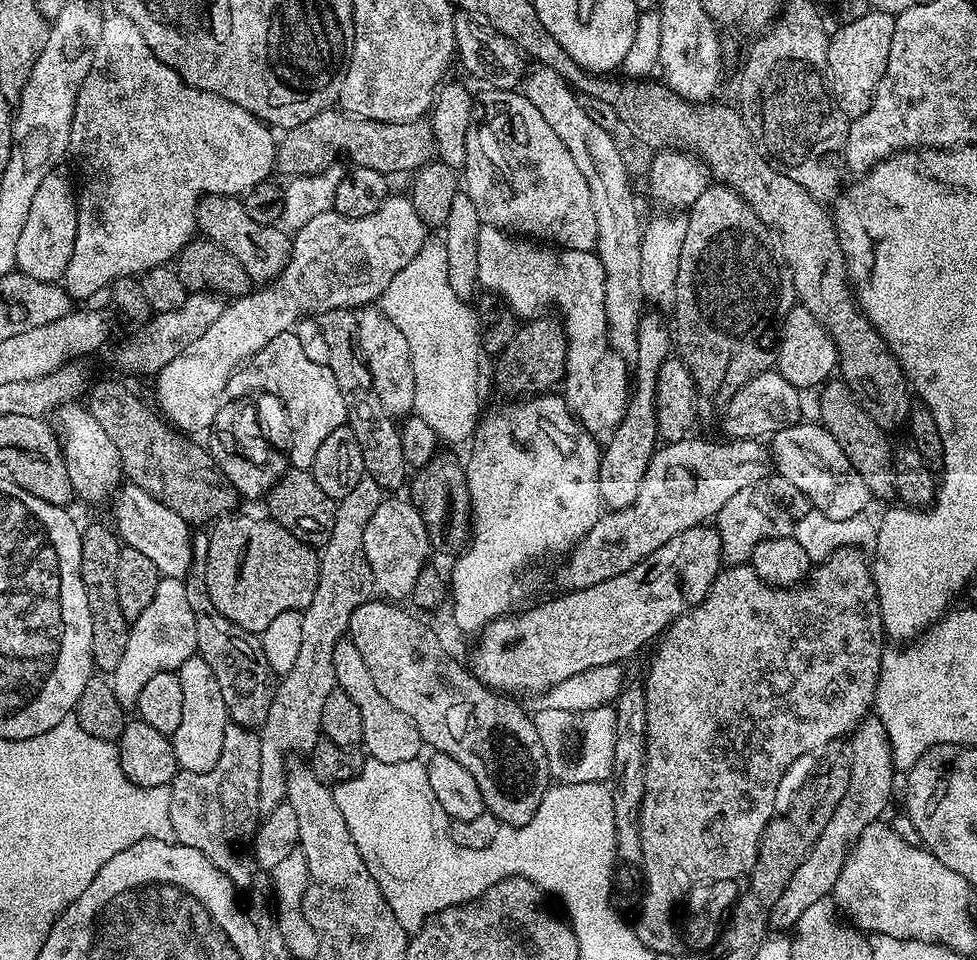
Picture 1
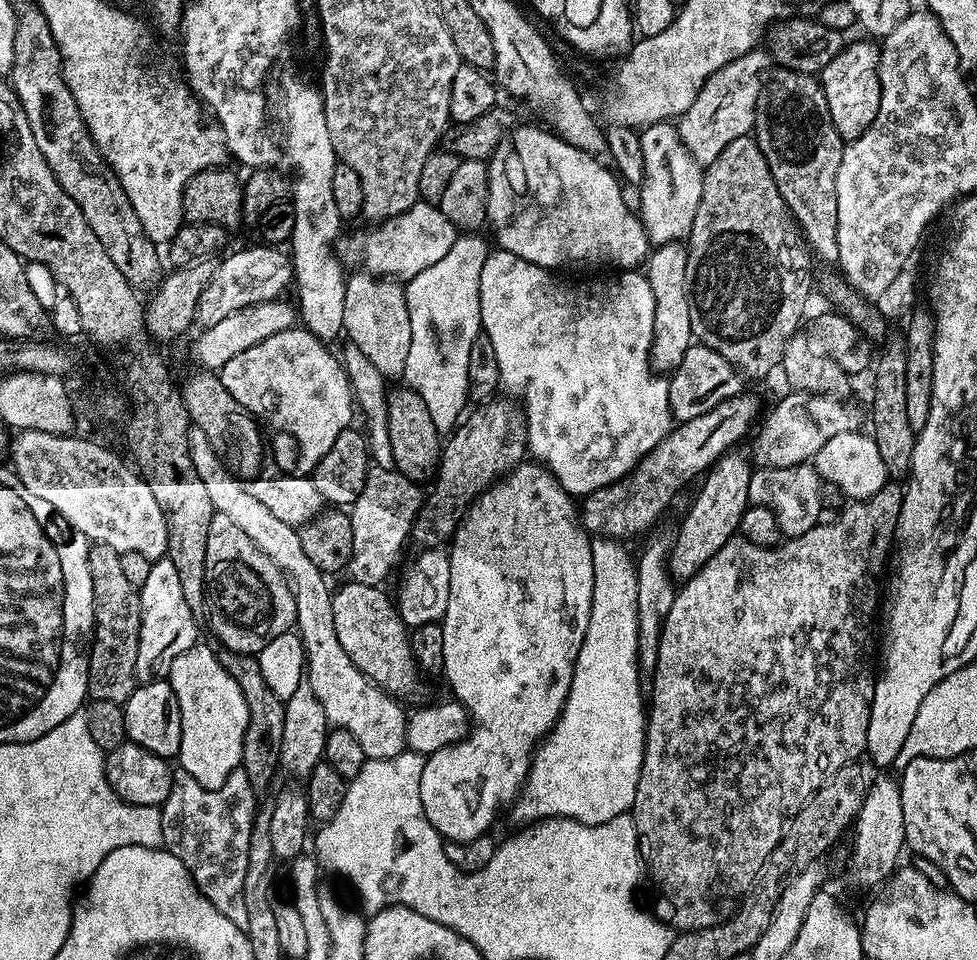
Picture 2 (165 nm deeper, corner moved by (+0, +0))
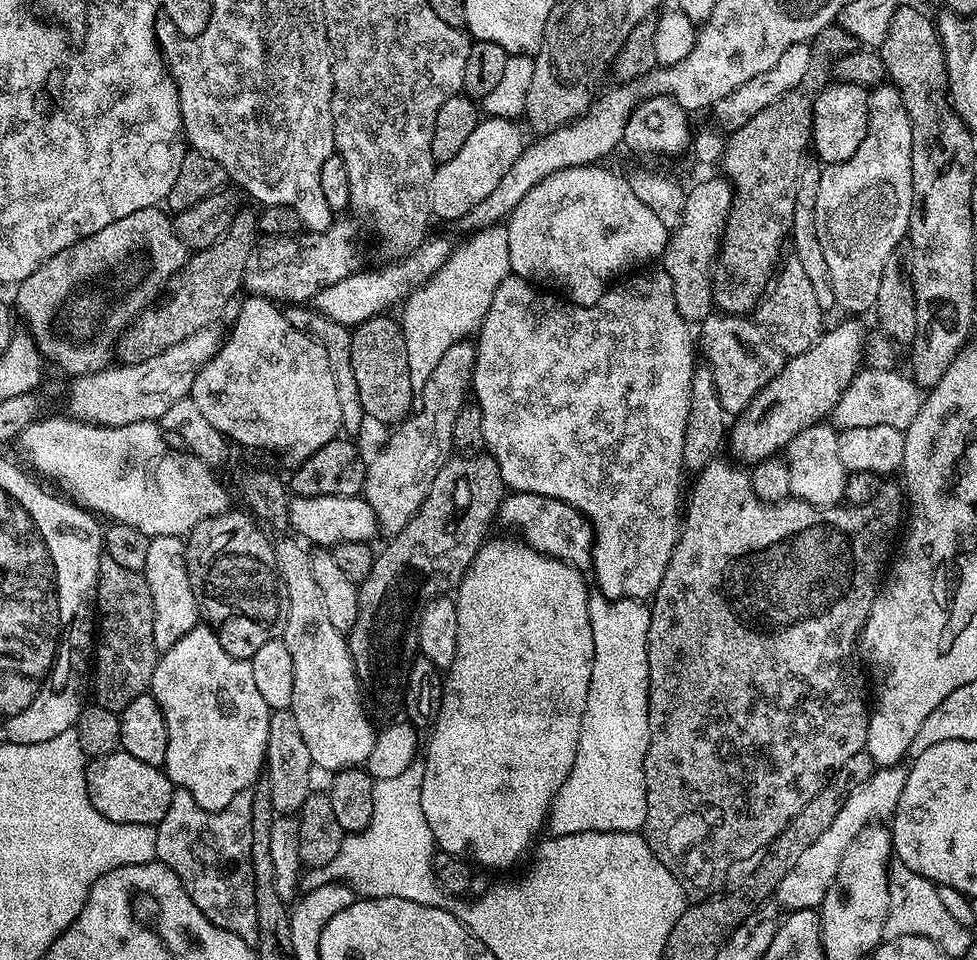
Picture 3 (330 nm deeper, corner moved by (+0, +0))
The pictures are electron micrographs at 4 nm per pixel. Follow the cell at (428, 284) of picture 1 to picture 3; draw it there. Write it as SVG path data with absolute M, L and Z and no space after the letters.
M507 227L483 228L481 232L473 233L465 242L453 249L448 261L436 273L425 281L416 291L409 293L402 304L402 331L406 342L406 358L410 366L410 382L413 389L419 390L430 378L434 366L438 366L446 350L459 340L468 340L479 329L480 323L486 318L486 310L490 310L490 302L494 298L494 290L512 272L510 266L510 240Z

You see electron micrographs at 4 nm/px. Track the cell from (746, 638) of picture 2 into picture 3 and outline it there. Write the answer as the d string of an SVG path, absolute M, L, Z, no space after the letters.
M724 459L711 460L705 468L699 469L697 476L700 477L697 478L696 485L692 488L692 497L689 500L687 497L686 507L682 512L680 537L676 539L672 557L666 566L666 574L662 574L662 582L658 586L655 596L651 597L650 600L652 609L650 630L648 631L648 721L650 722L650 742L648 743L646 762L644 763L646 818L642 832L645 842L650 846L650 850L654 850L658 862L662 862L662 866L666 866L666 870L670 870L674 874L674 878L678 878L685 897L691 898L693 901L707 900L708 897L717 895L725 887L725 885L723 886L724 879L727 878L728 871L735 866L736 860L748 860L752 855L755 857L757 854L763 853L772 840L778 838L778 834L782 834L782 830L786 830L786 826L796 817L798 810L802 810L802 806L806 806L806 802L810 802L810 798L814 798L824 789L825 784L828 783L836 769L842 766L842 762L846 762L846 758L854 758L854 754L865 751L864 743L868 733L868 717L870 715L870 692L869 689L868 692L864 689L866 676L858 663L860 632L864 628L866 618L870 614L870 606L874 606L874 598L877 592L880 591L882 573L886 568L884 559L887 558L888 551L892 548L892 535L895 534L896 527L899 524L901 527L902 517L906 512L906 496L902 491L901 485L899 483L888 484L888 482L881 483L878 494L874 494L874 498L870 498L870 502L865 504L837 506L835 508L816 508L812 504L807 504L795 498L783 500L780 504L763 504L754 494L751 475L739 463L736 463L737 465L731 464L730 461Z

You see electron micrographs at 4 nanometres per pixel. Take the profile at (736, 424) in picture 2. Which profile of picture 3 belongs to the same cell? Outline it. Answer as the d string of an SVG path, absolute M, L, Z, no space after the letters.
M512 492L505 495L504 501L501 502L498 520L506 527L520 532L516 533L519 539L534 550L553 556L555 560L573 564L578 569L591 569L592 521L585 518L577 508L556 498L546 498L542 494Z

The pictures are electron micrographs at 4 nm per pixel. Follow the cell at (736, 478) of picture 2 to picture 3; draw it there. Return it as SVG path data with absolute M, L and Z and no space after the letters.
M846 318L837 328L829 327L820 337L820 341L814 346L810 346L808 352L803 352L797 356L787 357L780 373L774 377L760 393L758 393L746 406L746 410L735 417L733 426L730 428L730 448L741 456L739 459L745 465L751 466L759 460L765 460L777 455L781 450L787 449L788 443L802 434L810 426L827 421L831 417L834 406L838 406L838 398L850 386L857 372L861 371L864 364L864 345L866 343L866 331L859 324L859 319Z

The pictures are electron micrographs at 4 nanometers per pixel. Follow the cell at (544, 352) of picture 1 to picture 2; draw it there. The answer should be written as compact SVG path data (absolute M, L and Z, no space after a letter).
M493 398L487 404L473 407L456 425L451 435L443 441L440 467L436 469L436 475L430 484L432 493L430 491L427 493L420 513L416 516L416 522L412 525L411 539L417 540L420 546L435 548L451 541L472 503L525 459L528 452L528 431L524 413L515 403L509 402L507 399L504 399L505 401L500 399Z

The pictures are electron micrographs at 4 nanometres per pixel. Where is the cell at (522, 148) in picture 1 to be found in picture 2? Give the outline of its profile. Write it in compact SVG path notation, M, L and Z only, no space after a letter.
M528 124L525 128L517 127L505 139L503 144L496 147L490 159L487 161L488 166L488 214L487 223L492 223L492 232L496 235L496 240L501 249L510 254L516 254L518 258L524 258L526 262L532 262L534 266L542 266L549 270L561 270L568 268L571 264L605 264L611 270L636 270L647 261L650 251L650 241L644 224L640 221L639 215L635 211L628 209L628 204L624 201L625 189L621 181L617 178L613 169L607 163L599 164L597 157L590 152L583 152L574 146L570 146L562 137L547 127L539 126L534 128Z

